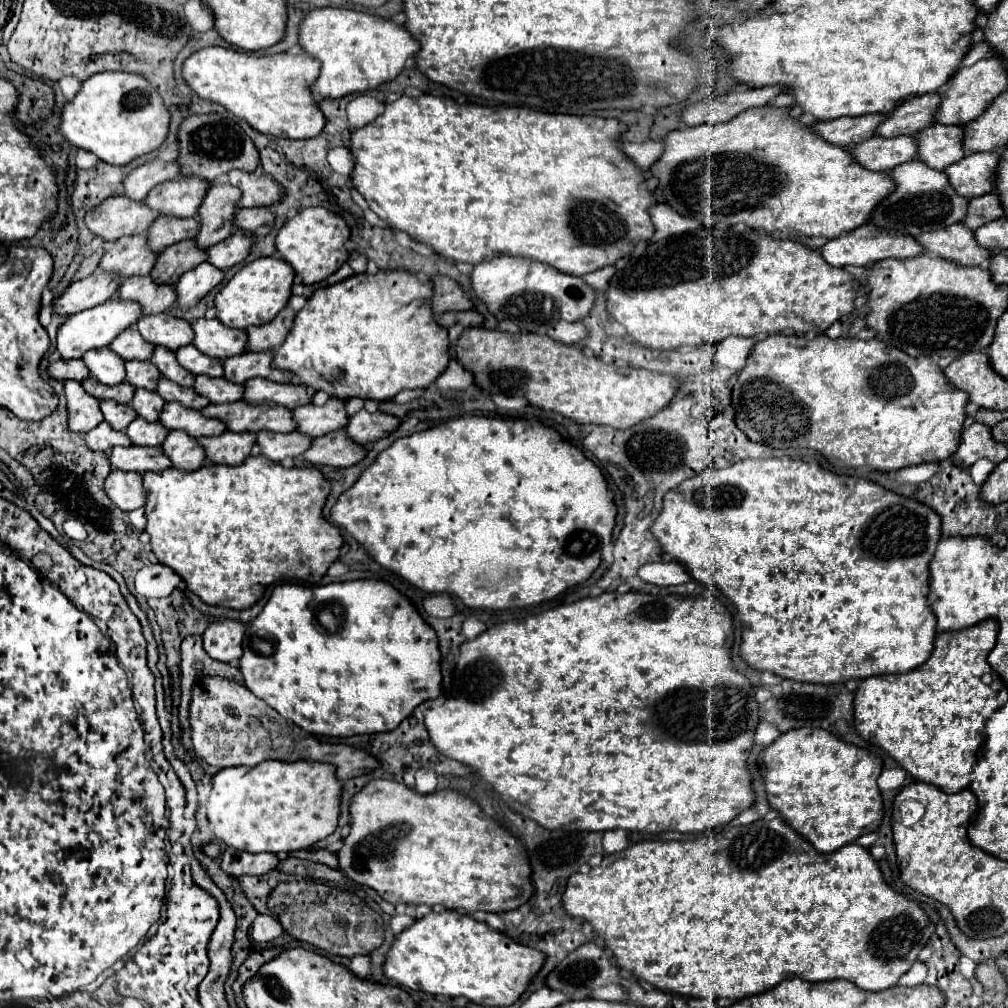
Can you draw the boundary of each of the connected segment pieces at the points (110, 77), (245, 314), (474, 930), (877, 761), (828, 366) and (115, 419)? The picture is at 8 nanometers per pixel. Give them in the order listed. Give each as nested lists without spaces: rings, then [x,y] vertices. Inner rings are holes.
[[[103,71],[103,73],[89,77],[83,83],[77,97],[65,105],[61,133],[69,143],[73,143],[79,149],[93,151],[101,161],[115,163],[115,165],[127,165],[145,153],[157,151],[161,143],[167,139],[169,123],[171,123],[171,115],[161,95],[143,75],[125,73],[125,71]]]
[[[259,257],[251,263],[247,263],[239,273],[233,275],[233,279],[217,293],[215,307],[217,307],[217,319],[223,325],[233,325],[235,329],[247,329],[251,325],[265,325],[271,321],[289,301],[291,297],[291,285],[295,279],[293,267],[277,257]]]
[[[445,909],[425,915],[395,939],[387,953],[383,973],[397,985],[413,991],[467,997],[479,1005],[509,1007],[525,993],[543,963],[545,953],[515,943],[515,939],[469,915]]]
[[[803,727],[775,739],[763,751],[763,761],[767,765],[765,789],[771,807],[819,853],[831,853],[879,829],[883,799],[877,779],[883,771],[883,761],[875,753],[845,743],[829,731]]]
[[[769,335],[767,339],[759,341],[749,359],[747,365],[741,369],[733,383],[733,409],[735,409],[735,423],[737,427],[755,443],[769,445],[773,449],[789,449],[789,447],[807,447],[815,449],[821,453],[831,465],[839,469],[857,469],[857,467],[873,467],[879,471],[895,471],[903,469],[909,465],[919,465],[919,463],[929,463],[929,461],[943,461],[949,459],[961,441],[961,431],[963,431],[963,421],[965,421],[965,405],[969,403],[969,395],[953,387],[947,379],[943,369],[933,363],[931,357],[919,355],[919,357],[909,357],[897,347],[891,347],[883,343],[881,339],[857,339],[857,337],[839,337],[839,339],[829,339],[827,335],[817,335],[815,339],[805,339],[805,337],[789,337],[789,335]]]
[[[101,401],[101,411],[105,415],[105,421],[113,429],[125,429],[137,417],[131,405],[123,405],[117,401]]]

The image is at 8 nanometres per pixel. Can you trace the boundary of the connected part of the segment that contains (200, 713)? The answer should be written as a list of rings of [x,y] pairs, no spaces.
[[[201,677],[193,687],[189,717],[193,727],[193,747],[197,755],[205,763],[215,765],[219,769],[235,767],[235,765],[255,767],[265,759],[279,759],[279,761],[309,759],[309,761],[333,763],[337,767],[337,777],[341,781],[347,781],[379,767],[379,761],[365,751],[353,749],[349,745],[321,743],[311,733],[283,719],[263,699],[247,691],[245,685],[231,679]]]

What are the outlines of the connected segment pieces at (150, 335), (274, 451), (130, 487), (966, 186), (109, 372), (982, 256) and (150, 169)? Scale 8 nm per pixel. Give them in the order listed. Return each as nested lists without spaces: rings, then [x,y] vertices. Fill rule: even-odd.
[[[171,313],[145,315],[139,319],[139,333],[153,345],[163,345],[171,351],[177,351],[183,345],[189,345],[195,337],[191,323]]]
[[[259,431],[257,433],[257,447],[261,449],[261,455],[265,455],[271,461],[283,461],[285,457],[299,457],[307,447],[311,447],[313,437],[303,435],[299,431],[295,433],[271,433],[271,431]]]
[[[111,471],[105,479],[105,491],[113,503],[123,511],[133,511],[145,505],[147,491],[143,487],[143,477],[139,473]]]
[[[971,153],[945,169],[953,189],[963,197],[979,197],[993,191],[999,165],[997,153]]]
[[[109,347],[87,351],[83,355],[83,361],[89,367],[91,375],[103,385],[119,385],[125,381],[125,361]]]
[[[963,223],[919,235],[917,241],[925,247],[927,253],[957,261],[961,265],[985,265],[991,259],[991,251],[981,247],[975,241],[975,231]]]
[[[155,159],[133,169],[127,175],[127,179],[123,181],[123,193],[135,201],[143,201],[155,185],[175,179],[179,175],[181,175],[181,165],[177,161],[165,163],[161,159]]]

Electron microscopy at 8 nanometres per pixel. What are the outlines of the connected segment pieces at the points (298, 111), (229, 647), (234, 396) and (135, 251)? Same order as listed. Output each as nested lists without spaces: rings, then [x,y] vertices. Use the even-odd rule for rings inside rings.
[[[205,47],[185,61],[183,79],[201,99],[223,105],[259,133],[305,139],[319,135],[325,127],[325,117],[311,93],[319,67],[321,63],[305,53],[255,55],[225,47]]]
[[[221,621],[221,623],[211,623],[207,631],[203,633],[203,649],[207,651],[209,657],[217,661],[237,661],[243,655],[243,641],[245,635],[245,625],[241,621]]]
[[[197,375],[195,379],[195,391],[199,395],[209,397],[211,403],[233,403],[243,399],[243,385],[239,383],[229,383],[227,379],[219,377],[207,377],[207,375]]]
[[[129,235],[117,239],[103,255],[99,269],[119,273],[123,279],[133,275],[149,275],[159,253],[151,251],[145,235]]]

